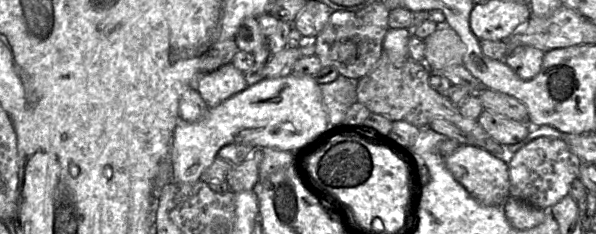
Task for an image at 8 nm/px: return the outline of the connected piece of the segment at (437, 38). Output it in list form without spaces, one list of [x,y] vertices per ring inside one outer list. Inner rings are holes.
[[[446,21],[437,23],[436,30],[423,41],[424,63],[430,71],[439,72],[448,66],[462,64],[465,45]]]

